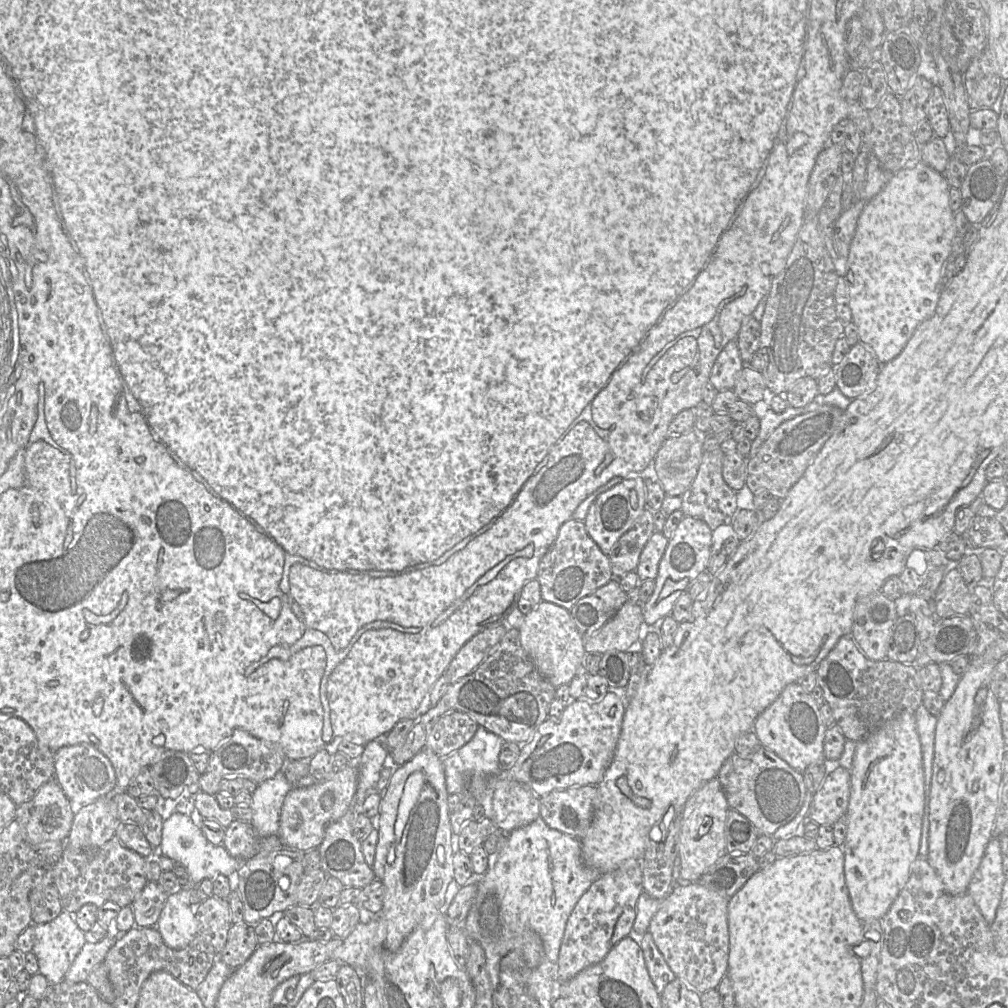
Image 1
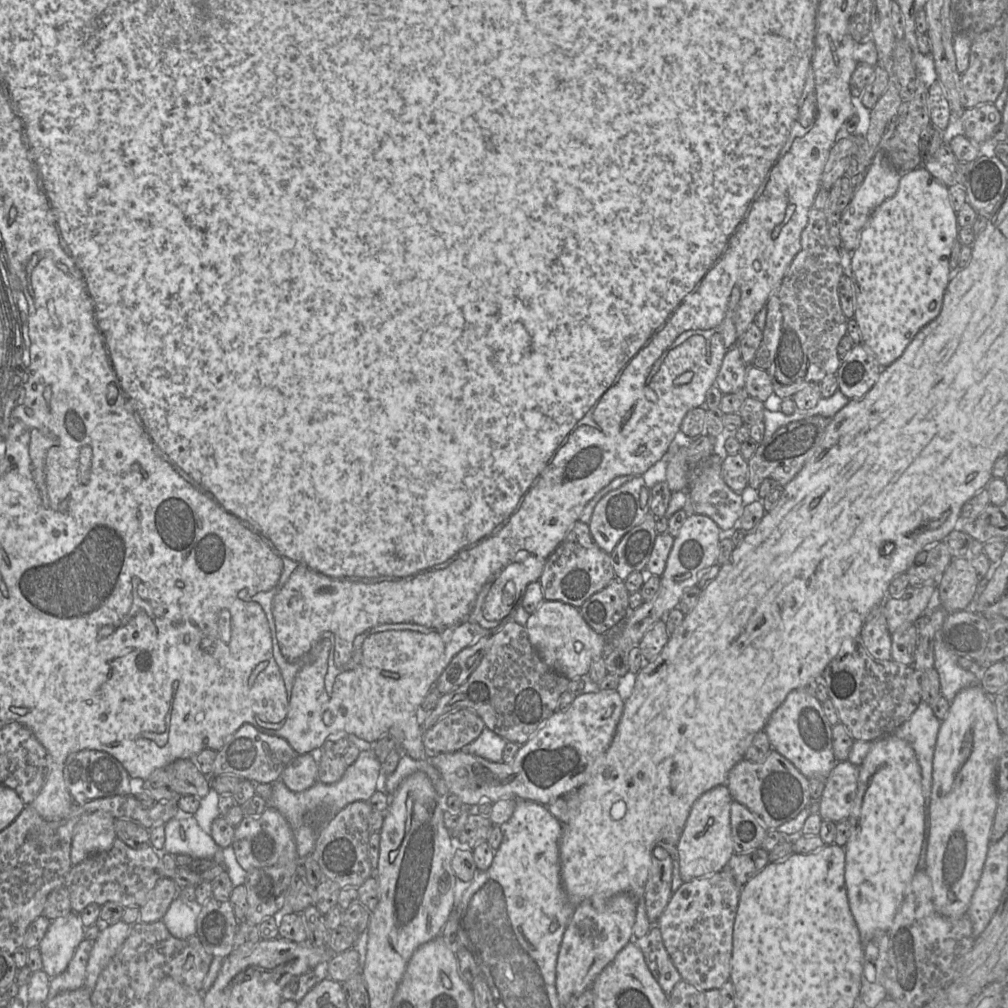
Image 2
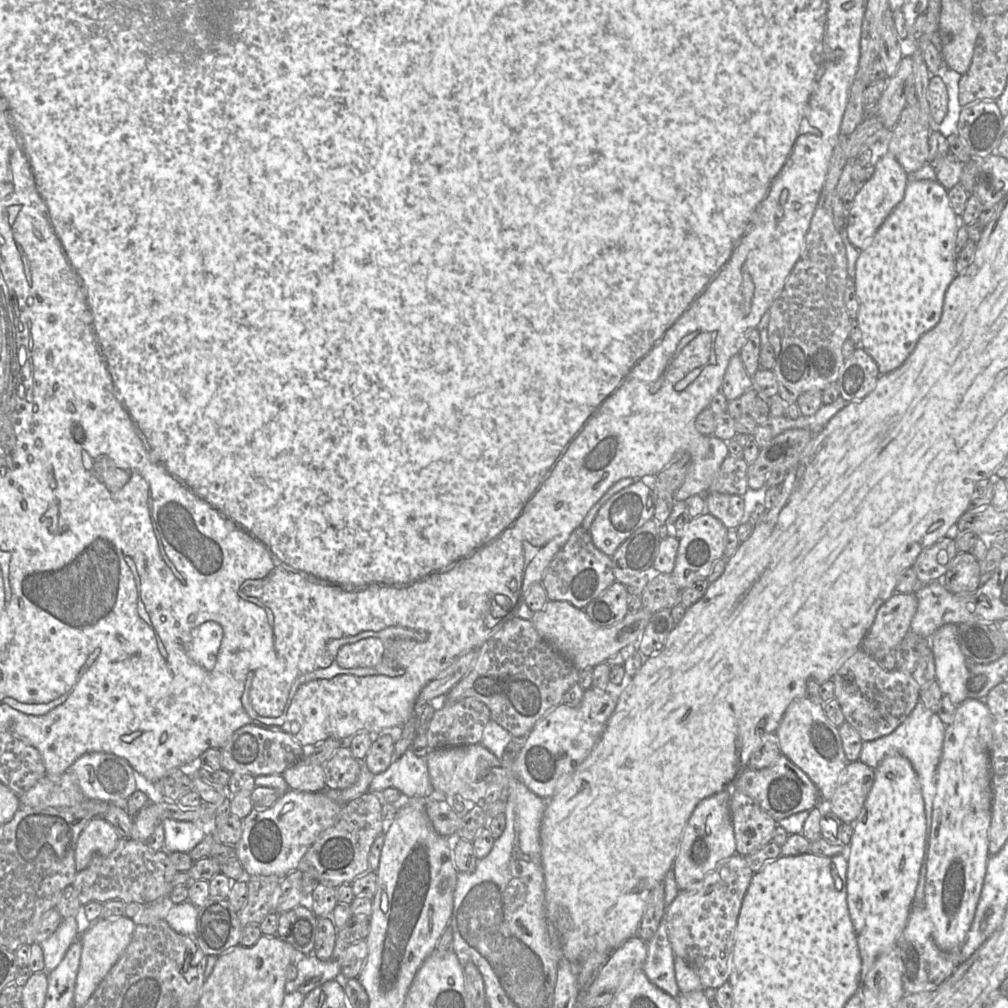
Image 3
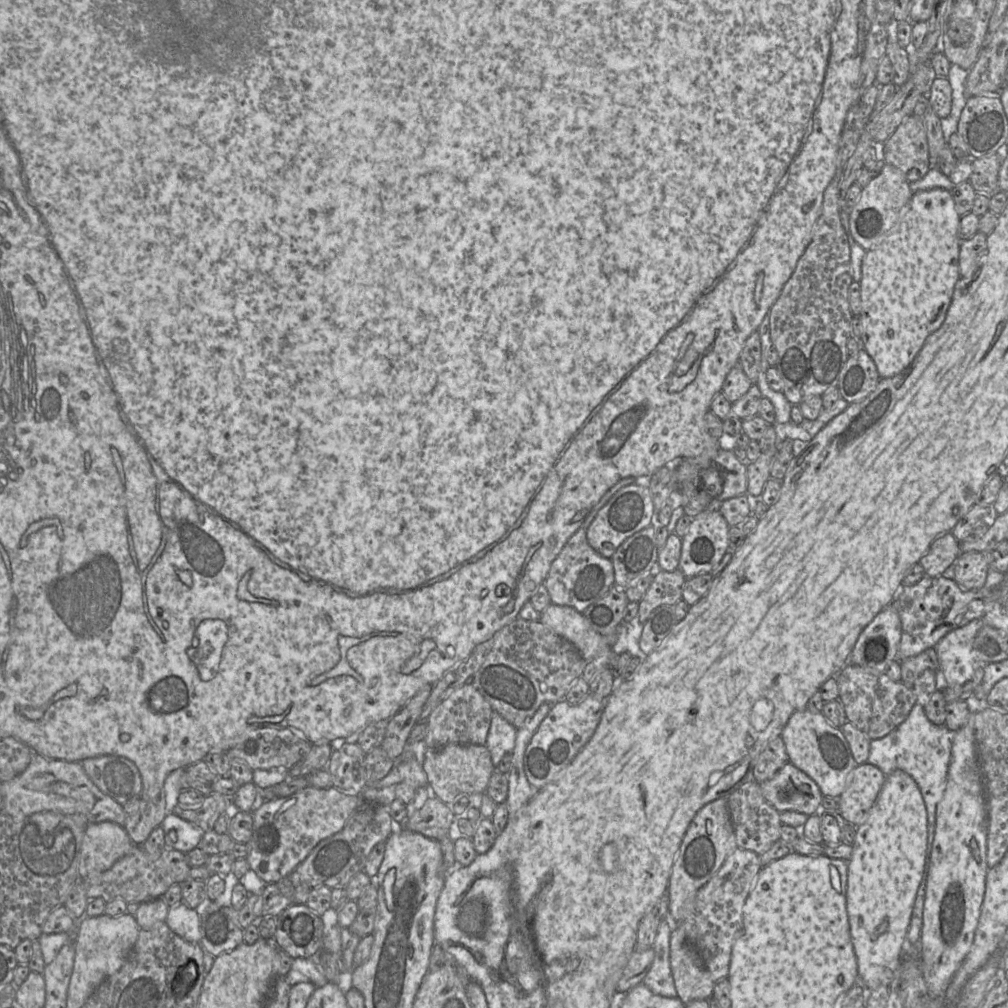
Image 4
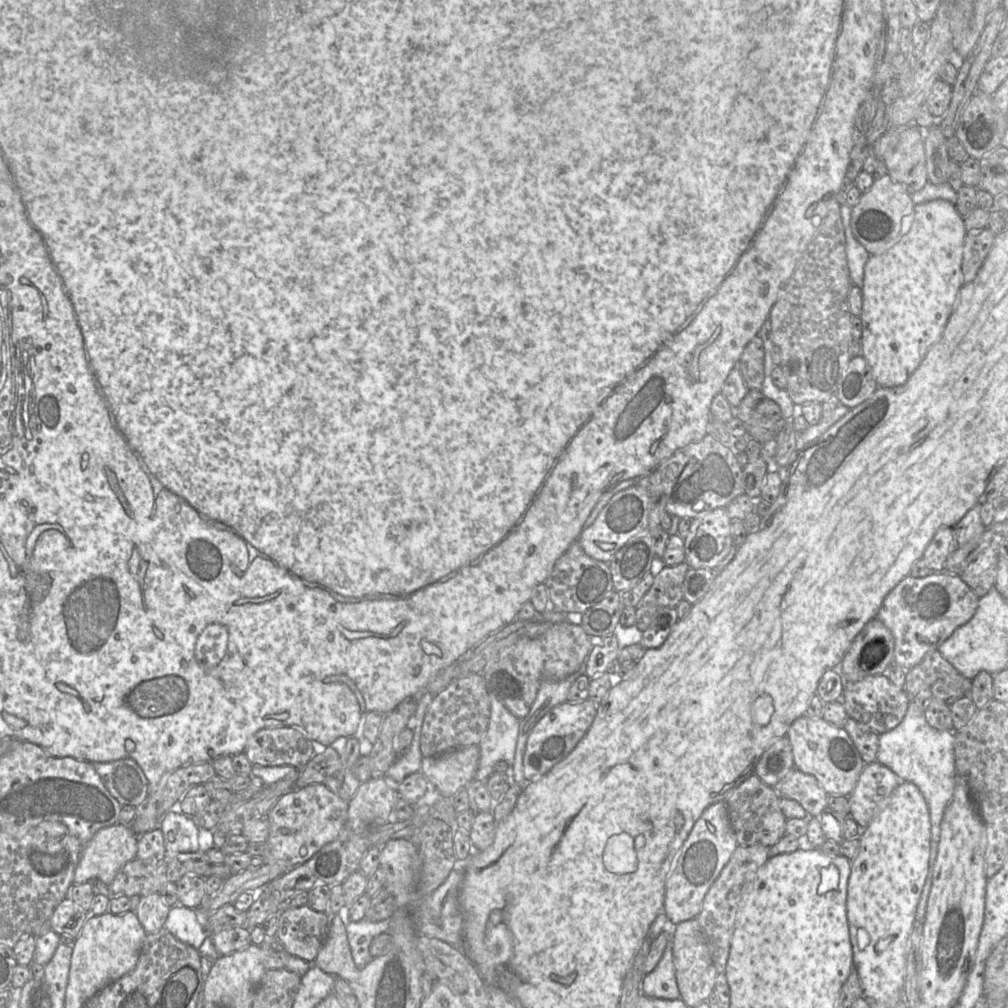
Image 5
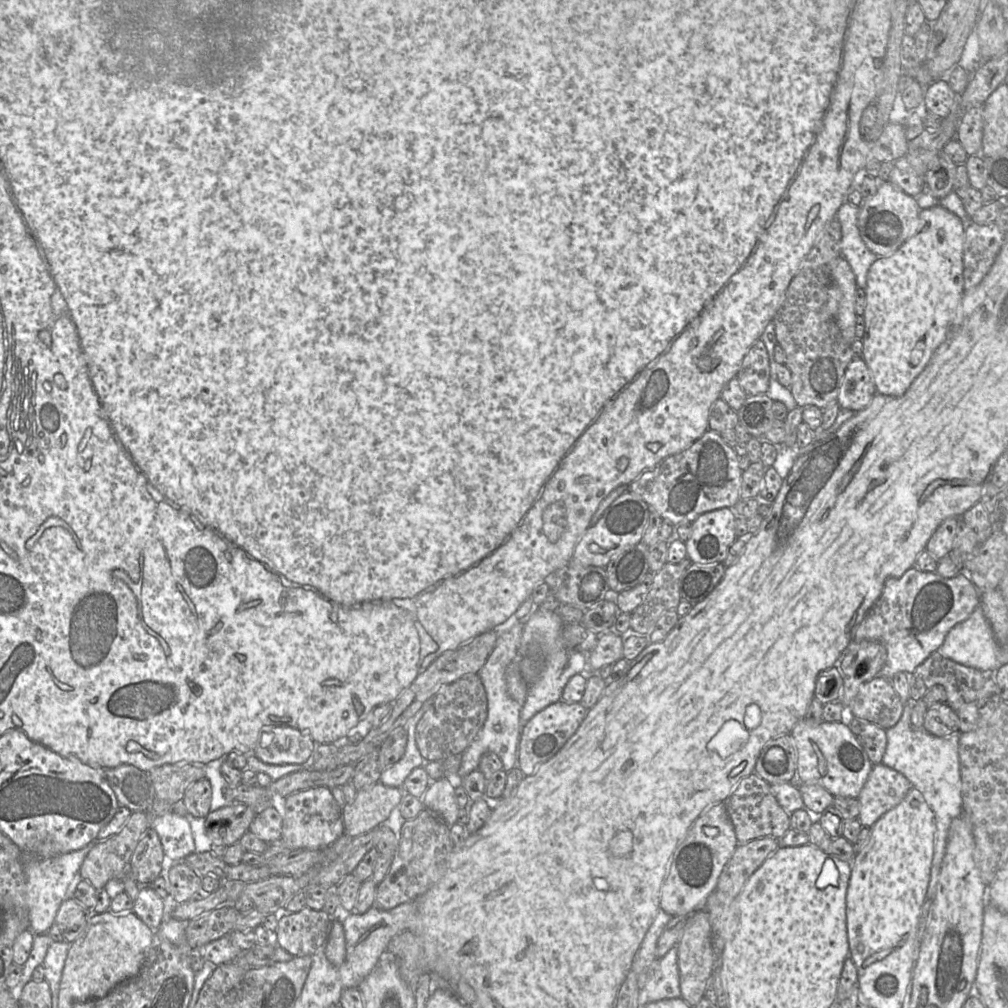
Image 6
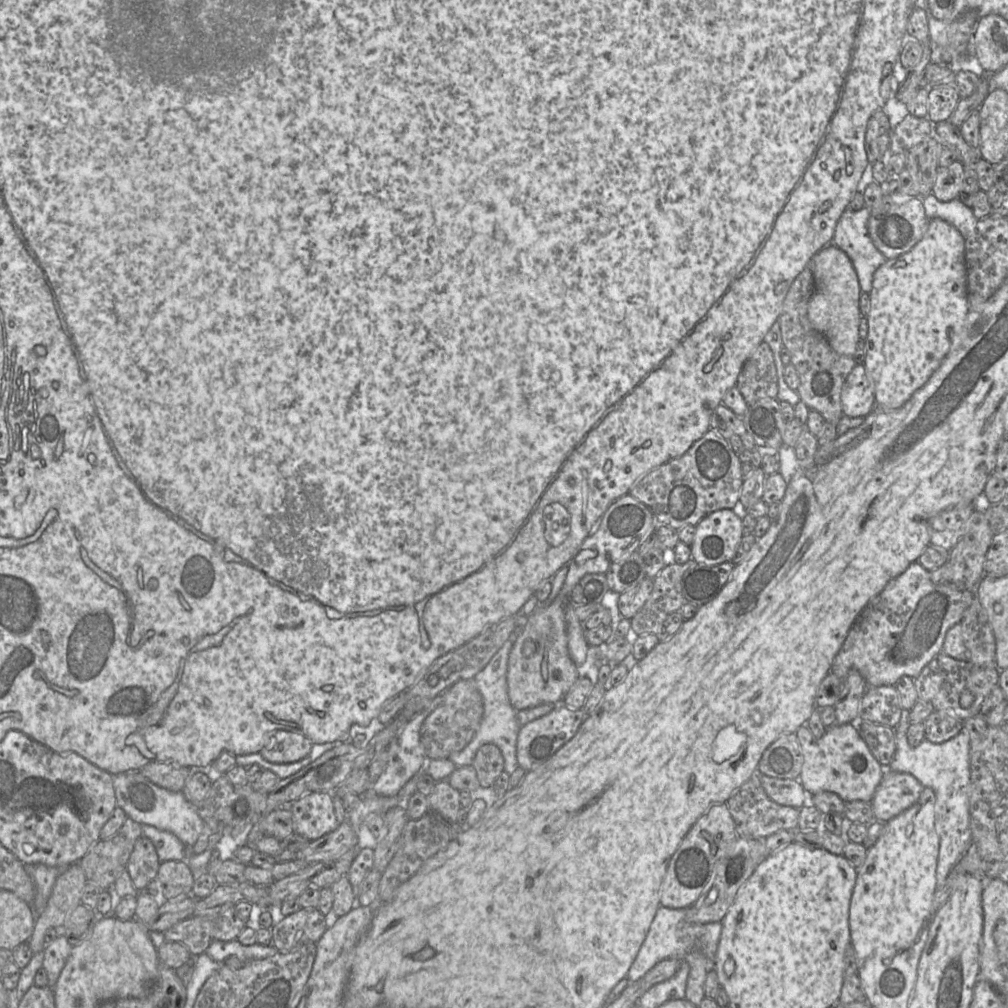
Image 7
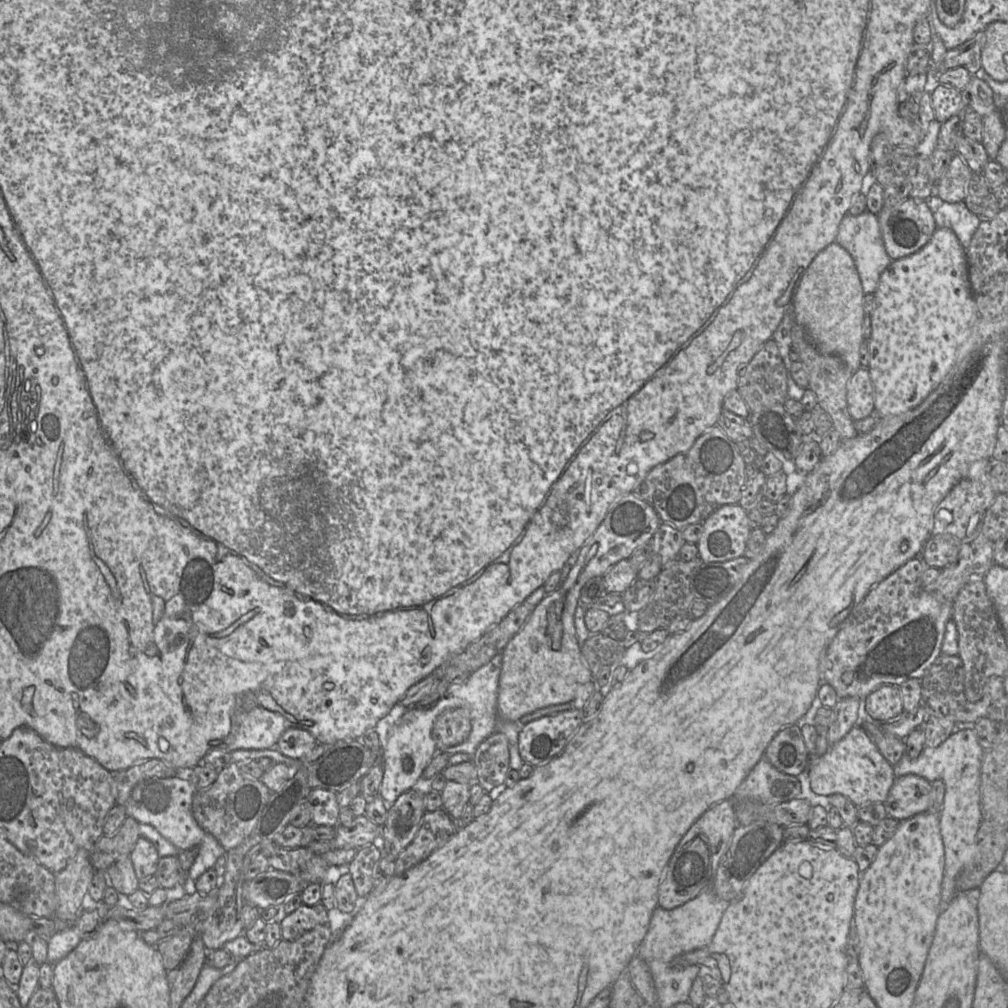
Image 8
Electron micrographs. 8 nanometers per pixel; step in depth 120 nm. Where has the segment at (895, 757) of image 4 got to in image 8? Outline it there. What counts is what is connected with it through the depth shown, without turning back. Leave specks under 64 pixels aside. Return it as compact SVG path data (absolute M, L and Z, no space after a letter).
M956 723L956 730L938 747L924 747L915 759L911 759L904 752L899 762L893 766L896 778L914 774L930 783L937 779L944 782L945 795L939 819L945 858L941 883L941 899L944 906L958 893L958 874L977 854L976 835L982 821L980 786L984 751L977 741L973 723Z

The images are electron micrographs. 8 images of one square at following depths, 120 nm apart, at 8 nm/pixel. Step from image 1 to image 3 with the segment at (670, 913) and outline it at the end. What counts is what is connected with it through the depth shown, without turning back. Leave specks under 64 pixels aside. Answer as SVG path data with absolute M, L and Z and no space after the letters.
M734 854L721 861L706 877L690 889L679 891L677 897L667 907L666 920L669 940L675 956L681 957L698 975L705 990L716 990L729 980L731 960L735 944L735 932L743 898L754 872L750 869L746 856Z

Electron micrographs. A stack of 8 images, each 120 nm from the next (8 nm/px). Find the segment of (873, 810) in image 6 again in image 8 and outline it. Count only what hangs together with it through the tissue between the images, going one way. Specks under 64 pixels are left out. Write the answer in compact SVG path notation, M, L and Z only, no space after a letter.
M914 774L895 779L884 801L887 817L909 819L933 807L935 792L929 781Z

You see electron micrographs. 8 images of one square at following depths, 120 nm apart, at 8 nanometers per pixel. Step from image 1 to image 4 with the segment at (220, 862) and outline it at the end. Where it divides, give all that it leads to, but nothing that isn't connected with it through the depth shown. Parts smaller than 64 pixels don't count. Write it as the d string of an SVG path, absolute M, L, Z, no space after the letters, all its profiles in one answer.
M168 813L160 826L164 831L166 849L174 849L183 853L188 853L198 847L205 833L199 826L173 813Z

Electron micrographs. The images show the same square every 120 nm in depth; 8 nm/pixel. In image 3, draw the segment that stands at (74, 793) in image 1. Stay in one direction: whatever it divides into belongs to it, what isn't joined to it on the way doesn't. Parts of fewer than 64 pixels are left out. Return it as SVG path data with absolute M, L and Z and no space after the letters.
M87 753L67 771L73 773L86 799L110 803L127 801L136 791L134 769L123 758L112 753Z

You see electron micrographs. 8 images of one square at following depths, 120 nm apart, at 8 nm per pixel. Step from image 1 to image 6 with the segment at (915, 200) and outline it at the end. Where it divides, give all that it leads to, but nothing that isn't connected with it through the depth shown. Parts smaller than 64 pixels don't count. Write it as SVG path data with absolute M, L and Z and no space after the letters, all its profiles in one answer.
M938 205L920 209L919 224L914 236L893 253L878 257L867 274L865 335L863 360L871 371L876 393L901 397L930 362L960 316L964 295L963 248L966 223L957 215Z

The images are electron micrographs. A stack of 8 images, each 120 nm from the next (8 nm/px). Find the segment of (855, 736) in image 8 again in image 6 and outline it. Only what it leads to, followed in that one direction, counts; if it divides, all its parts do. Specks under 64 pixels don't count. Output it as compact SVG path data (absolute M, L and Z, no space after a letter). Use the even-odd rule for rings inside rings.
M800 720L792 729L797 747L797 780L800 784L818 784L826 788L834 797L857 798L867 781L874 765L853 732L844 722L812 723ZM815 743L827 761L827 774L822 776L818 770L818 756L814 750Z

